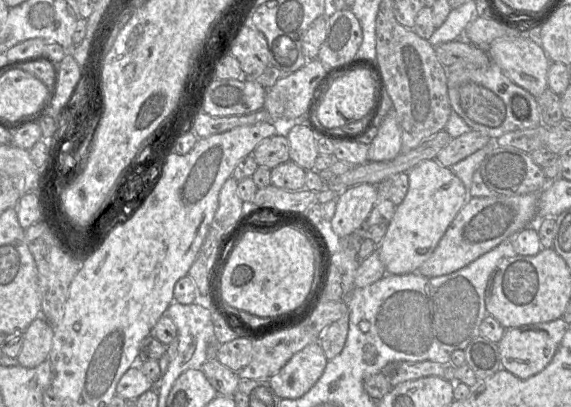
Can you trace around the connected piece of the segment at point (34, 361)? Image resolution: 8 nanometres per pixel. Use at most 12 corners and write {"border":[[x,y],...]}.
{"border":[[37,317],[24,331],[18,365],[49,358],[54,327]]}

